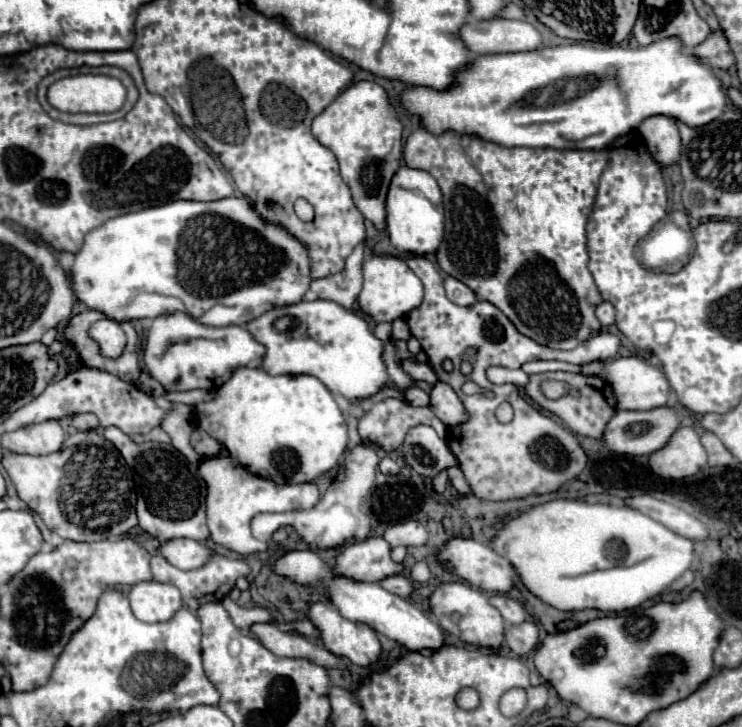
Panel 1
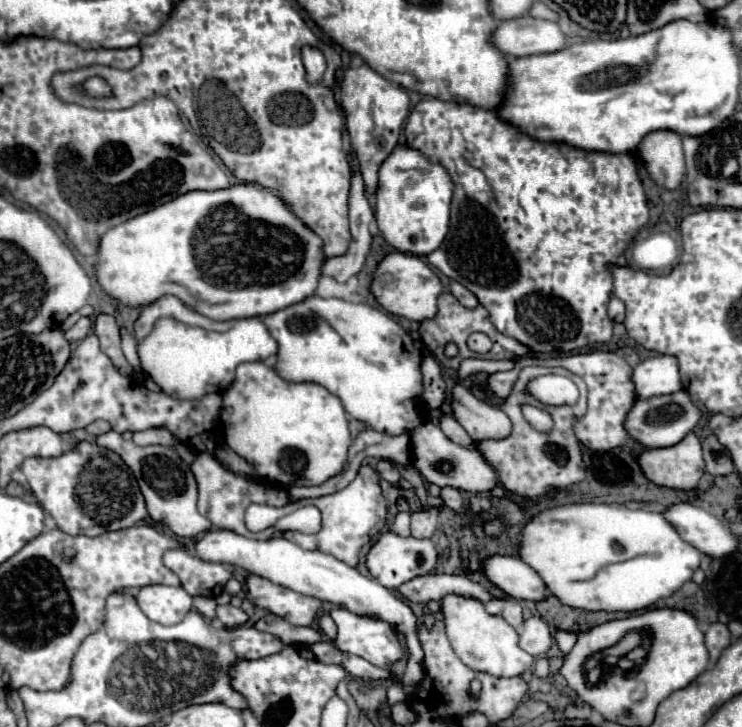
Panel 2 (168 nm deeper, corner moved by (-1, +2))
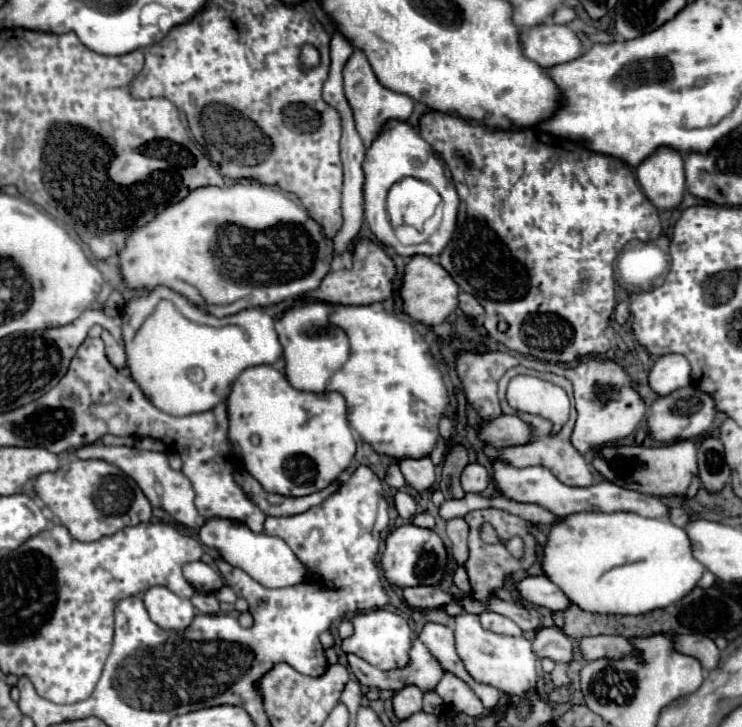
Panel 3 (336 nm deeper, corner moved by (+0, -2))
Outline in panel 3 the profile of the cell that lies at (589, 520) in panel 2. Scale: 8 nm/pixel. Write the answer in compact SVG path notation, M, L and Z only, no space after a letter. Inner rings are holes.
M590 511L568 515L552 525L542 551L542 571L582 609L592 613L642 615L668 607L690 593L702 577L704 565L692 557L686 531L668 519L650 519L638 513ZM660 549L670 549L670 553L656 559Z

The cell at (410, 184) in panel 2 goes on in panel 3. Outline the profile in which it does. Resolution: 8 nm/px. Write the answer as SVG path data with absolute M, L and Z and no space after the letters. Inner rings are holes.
M390 121L384 127L384 131L380 133L380 137L366 151L364 175L366 175L366 181L364 181L364 209L366 209L366 213L364 215L366 215L366 223L368 223L370 231L374 233L374 237L380 243L384 243L384 245L394 247L394 251L398 255L402 255L402 257L414 257L414 255L434 257L434 255L440 255L442 249L446 247L446 243L450 241L450 237L454 233L454 227L456 227L458 195L456 195L454 183L450 181L450 175L448 175L448 169L446 169L442 157L436 155L434 149L418 135L416 127L412 127L410 123L402 123L402 121ZM404 177L416 177L420 181L428 181L432 187L436 187L436 191L440 193L442 203L444 203L444 217L442 217L442 223L440 223L438 231L434 235L430 235L424 243L410 245L410 247L404 247L396 239L394 229L392 229L392 223L388 221L388 211L386 211L386 195L388 195L388 189L396 181L400 181Z

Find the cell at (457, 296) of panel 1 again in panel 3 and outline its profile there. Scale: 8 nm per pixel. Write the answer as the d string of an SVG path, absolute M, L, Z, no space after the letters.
M460 291L460 303L458 303L458 307L460 307L460 311L464 313L464 315L468 315L468 317L472 317L472 319L482 319L482 315L484 315L484 309L482 309L482 305L470 295L470 293L464 293L464 291Z

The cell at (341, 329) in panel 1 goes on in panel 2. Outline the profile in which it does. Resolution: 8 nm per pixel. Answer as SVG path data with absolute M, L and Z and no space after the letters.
M317 295L303 303L265 317L269 333L279 341L275 371L285 381L323 385L343 401L351 417L375 431L401 435L419 427L425 421L419 405L423 395L421 351L397 319L367 303L321 299Z

